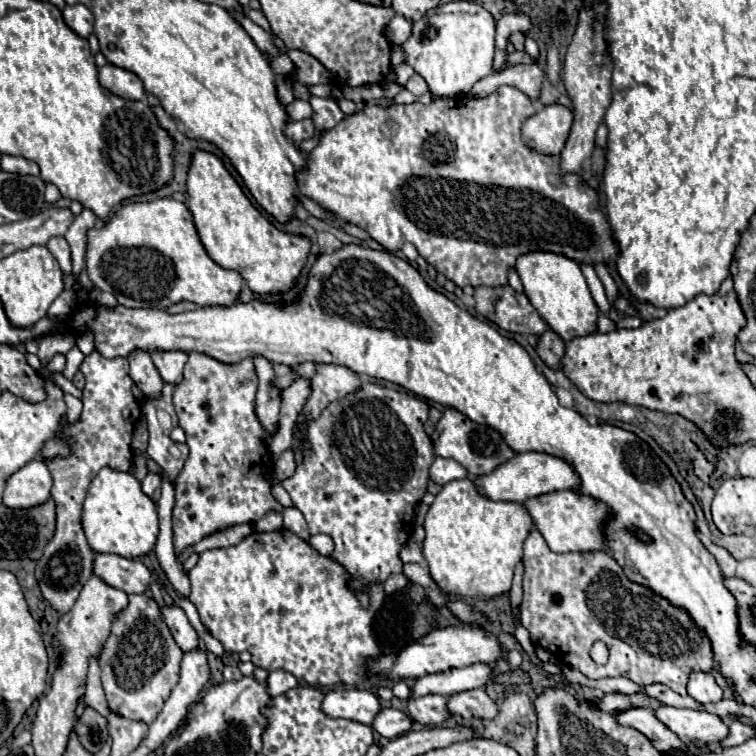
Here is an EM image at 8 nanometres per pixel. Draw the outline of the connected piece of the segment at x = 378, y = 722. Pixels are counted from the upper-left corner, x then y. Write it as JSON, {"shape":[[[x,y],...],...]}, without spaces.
{"shape":[[[382,708],[380,714],[376,714],[374,722],[372,722],[372,728],[384,736],[384,738],[398,738],[400,734],[406,734],[410,730],[410,718],[400,712],[400,710],[394,710],[394,708]]]}

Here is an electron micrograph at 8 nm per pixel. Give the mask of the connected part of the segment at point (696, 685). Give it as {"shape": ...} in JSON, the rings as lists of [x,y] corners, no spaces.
{"shape":[[[694,672],[688,682],[688,694],[700,704],[710,704],[722,698],[722,688],[706,672]]]}

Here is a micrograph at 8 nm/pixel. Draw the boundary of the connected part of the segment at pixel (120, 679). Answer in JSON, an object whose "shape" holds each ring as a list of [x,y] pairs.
{"shape":[[[132,594],[128,608],[116,616],[112,634],[106,640],[98,662],[110,710],[124,718],[152,724],[178,682],[182,650],[164,624],[160,606],[144,594]]]}

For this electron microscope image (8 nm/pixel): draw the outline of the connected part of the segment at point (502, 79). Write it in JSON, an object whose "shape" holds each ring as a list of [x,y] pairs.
{"shape":[[[516,64],[516,66],[510,66],[502,72],[494,72],[494,74],[482,78],[480,82],[476,82],[476,86],[472,86],[472,90],[466,94],[466,98],[488,96],[498,86],[508,84],[508,86],[514,86],[520,92],[524,92],[532,102],[536,102],[540,96],[542,82],[544,82],[544,72],[538,68],[538,64]]]}

